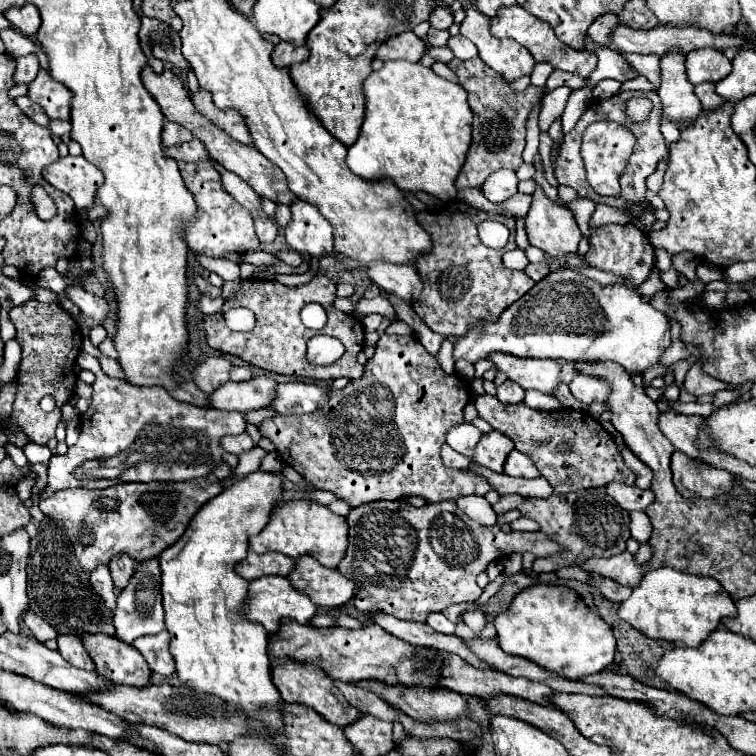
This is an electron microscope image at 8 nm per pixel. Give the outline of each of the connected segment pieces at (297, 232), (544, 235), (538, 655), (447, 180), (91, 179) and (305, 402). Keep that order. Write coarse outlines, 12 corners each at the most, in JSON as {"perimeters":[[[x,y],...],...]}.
{"perimeters":[[[308,201],[290,205],[286,243],[300,255],[334,253],[332,225]],[[540,187],[526,215],[528,243],[568,267],[580,229]],[[564,585],[494,619],[504,653],[568,679],[614,661],[612,627]],[[388,61],[346,165],[456,199],[472,141],[458,83]],[[62,157],[42,177],[90,209],[102,173],[80,157]],[[350,379],[328,389],[314,383],[278,383],[272,407],[278,415],[312,413],[334,389]]]}

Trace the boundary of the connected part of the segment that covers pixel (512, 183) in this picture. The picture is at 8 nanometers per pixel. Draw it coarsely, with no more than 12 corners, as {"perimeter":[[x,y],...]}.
{"perimeter":[[500,169],[482,185],[490,203],[504,203],[518,191],[516,173]]}

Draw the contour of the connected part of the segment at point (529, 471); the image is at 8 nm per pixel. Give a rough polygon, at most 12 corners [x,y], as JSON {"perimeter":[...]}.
{"perimeter":[[512,451],[504,473],[512,477],[538,477],[538,469],[520,451]]}

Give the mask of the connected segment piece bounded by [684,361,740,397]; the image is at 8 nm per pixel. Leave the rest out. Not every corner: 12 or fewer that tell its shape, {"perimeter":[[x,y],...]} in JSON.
{"perimeter":[[700,361],[686,375],[684,389],[698,395],[732,391],[740,385],[720,383],[702,373]]}

